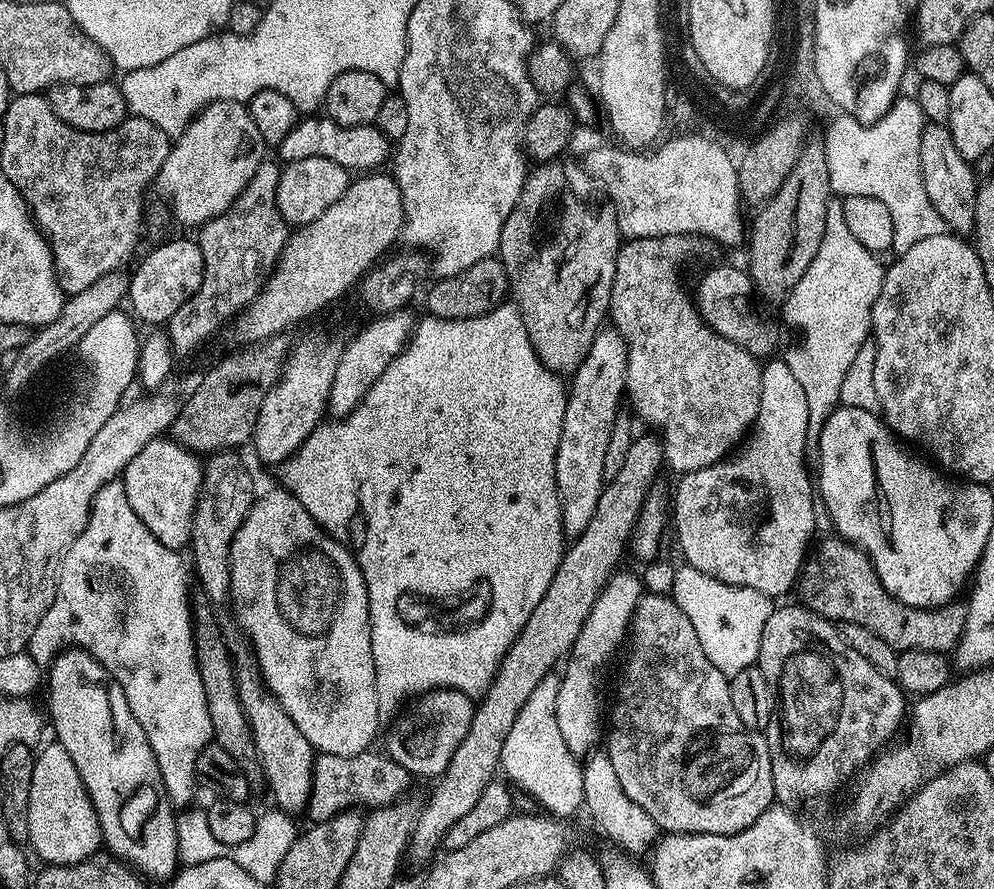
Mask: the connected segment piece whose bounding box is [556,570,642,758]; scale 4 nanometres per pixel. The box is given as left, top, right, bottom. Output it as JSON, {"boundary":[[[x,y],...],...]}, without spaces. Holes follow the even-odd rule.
{"boundary":[[[617,570],[606,582],[590,618],[582,626],[572,651],[566,657],[564,672],[558,686],[558,724],[566,746],[578,758],[584,758],[597,747],[602,740],[602,720],[600,724],[600,679],[604,676],[604,667],[608,659],[616,652],[616,647],[625,643],[632,626],[632,615],[642,595],[642,580],[632,572]],[[568,664],[568,665],[567,665]],[[596,744],[596,745],[595,745]]]}

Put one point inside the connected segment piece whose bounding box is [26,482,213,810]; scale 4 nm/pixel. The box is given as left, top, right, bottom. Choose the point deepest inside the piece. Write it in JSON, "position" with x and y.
{"position":[120,595]}

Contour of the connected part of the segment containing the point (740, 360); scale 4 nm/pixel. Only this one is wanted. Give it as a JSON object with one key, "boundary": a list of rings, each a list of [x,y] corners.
{"boundary":[[[687,235],[647,236],[641,240],[621,243],[618,262],[614,266],[614,286],[612,287],[612,303],[610,305],[611,323],[617,332],[624,335],[624,340],[628,344],[628,365],[626,366],[626,382],[624,383],[627,399],[629,401],[632,399],[632,404],[636,407],[637,412],[635,415],[637,417],[640,415],[652,427],[649,429],[658,433],[660,441],[664,444],[664,463],[669,469],[672,467],[676,474],[702,470],[706,466],[717,464],[729,455],[747,437],[752,424],[755,422],[760,391],[762,390],[761,361],[750,355],[742,346],[732,342],[730,338],[724,338],[722,334],[715,332],[696,309],[689,289],[687,292],[680,285],[680,263],[692,252],[692,244],[689,240],[691,239]]]}

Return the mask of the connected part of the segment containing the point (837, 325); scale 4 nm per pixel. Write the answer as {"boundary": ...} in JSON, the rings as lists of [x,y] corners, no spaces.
{"boundary":[[[840,202],[829,203],[826,214],[826,234],[822,238],[822,246],[818,246],[818,254],[814,254],[814,262],[806,266],[806,274],[798,278],[798,282],[788,291],[787,300],[783,301],[784,320],[797,332],[800,337],[782,352],[782,358],[802,386],[806,393],[806,411],[810,414],[806,426],[805,457],[816,462],[820,458],[820,439],[822,426],[826,426],[826,418],[835,408],[841,407],[840,395],[842,394],[842,380],[846,372],[854,363],[858,350],[872,336],[872,307],[878,302],[878,294],[882,290],[885,265],[880,265],[881,257],[877,253],[866,250],[858,238],[846,224],[844,205]]]}

